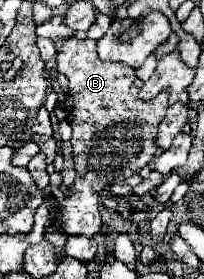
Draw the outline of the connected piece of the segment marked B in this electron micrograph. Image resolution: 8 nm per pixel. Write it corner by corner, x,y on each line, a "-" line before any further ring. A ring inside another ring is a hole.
66,39
62,49
56,55
56,69
58,73
66,75
70,81
68,93
66,93
66,121
72,125
72,155
74,155
74,165
76,165
76,181
72,183
72,197
60,201
56,205
56,219
64,227
68,235
86,235
94,237
100,233
102,219
100,219
100,193
116,183
122,181
144,165
150,165
156,157
156,131
158,123
164,119
166,109
168,109
168,93
160,93
158,99
154,101
138,101
138,89
142,87
142,81
136,77
134,69
122,65
122,63
106,63
100,61
96,55
96,41
92,39

